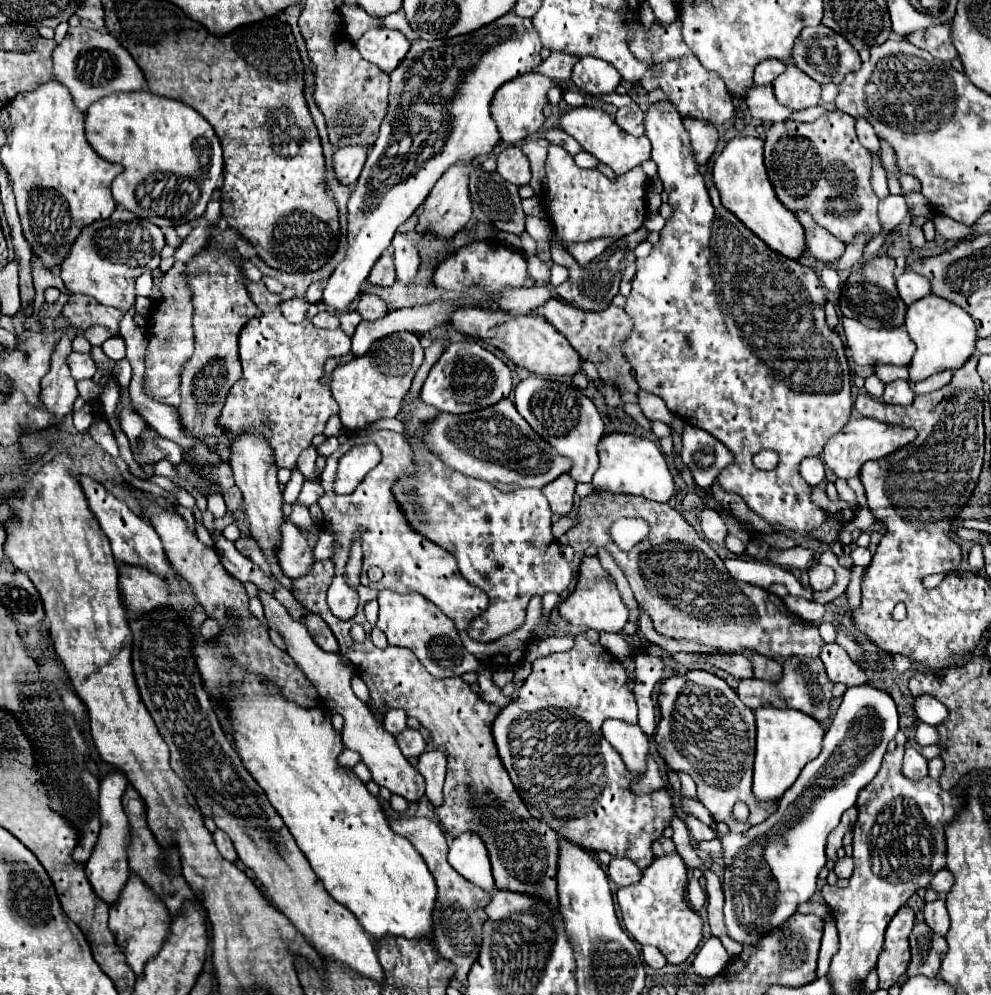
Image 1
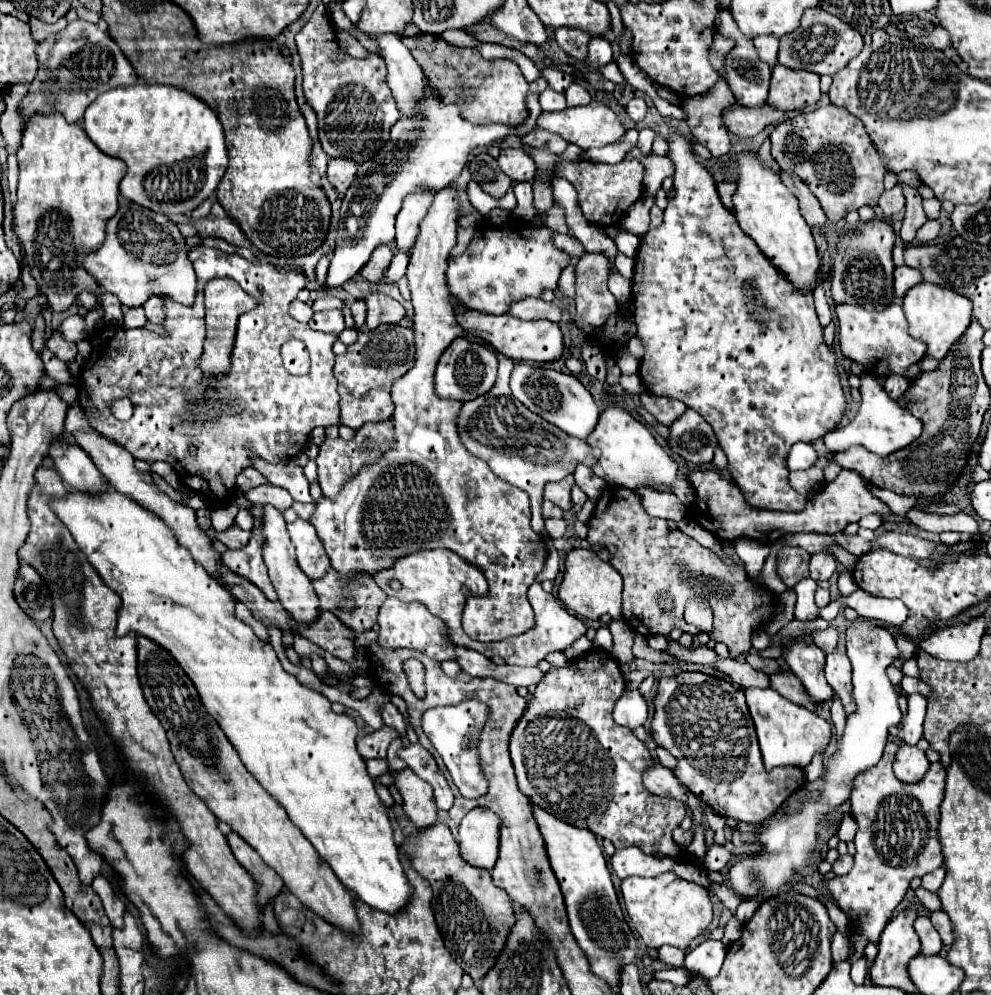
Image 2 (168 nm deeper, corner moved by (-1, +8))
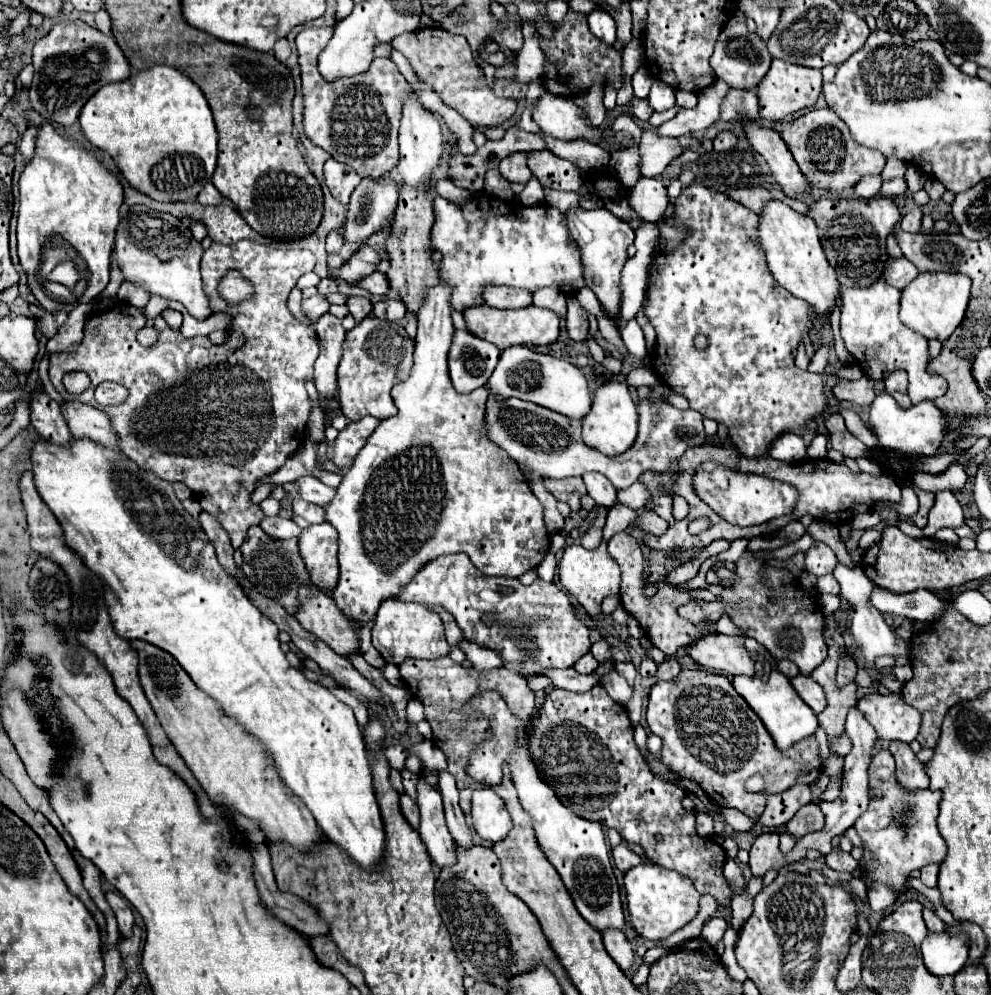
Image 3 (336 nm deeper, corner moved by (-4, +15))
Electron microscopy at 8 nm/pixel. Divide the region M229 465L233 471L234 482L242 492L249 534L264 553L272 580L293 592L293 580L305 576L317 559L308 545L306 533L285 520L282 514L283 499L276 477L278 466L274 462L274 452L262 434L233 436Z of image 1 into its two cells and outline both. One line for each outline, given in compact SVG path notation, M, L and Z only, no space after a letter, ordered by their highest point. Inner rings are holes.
M243 434L233 436L231 444L231 461L229 462L233 471L235 484L240 488L244 499L245 514L249 522L249 534L256 544L260 547L270 567L270 576L272 580L280 583L282 587L293 592L293 580L286 574L283 574L282 568L279 567L278 558L276 558L276 548L279 547L281 528L285 522L282 514L282 492L279 488L279 481L276 477L278 466L274 462L274 452L262 437L262 434Z
M285 520L281 528L279 547L276 548L276 558L283 574L294 580L305 576L317 559L308 545L306 533L300 531Z

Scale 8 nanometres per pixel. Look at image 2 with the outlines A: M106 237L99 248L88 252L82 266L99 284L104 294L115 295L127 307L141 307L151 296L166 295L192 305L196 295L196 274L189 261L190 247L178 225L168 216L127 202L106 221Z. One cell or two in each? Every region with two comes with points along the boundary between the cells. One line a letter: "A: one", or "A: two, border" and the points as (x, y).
A: one

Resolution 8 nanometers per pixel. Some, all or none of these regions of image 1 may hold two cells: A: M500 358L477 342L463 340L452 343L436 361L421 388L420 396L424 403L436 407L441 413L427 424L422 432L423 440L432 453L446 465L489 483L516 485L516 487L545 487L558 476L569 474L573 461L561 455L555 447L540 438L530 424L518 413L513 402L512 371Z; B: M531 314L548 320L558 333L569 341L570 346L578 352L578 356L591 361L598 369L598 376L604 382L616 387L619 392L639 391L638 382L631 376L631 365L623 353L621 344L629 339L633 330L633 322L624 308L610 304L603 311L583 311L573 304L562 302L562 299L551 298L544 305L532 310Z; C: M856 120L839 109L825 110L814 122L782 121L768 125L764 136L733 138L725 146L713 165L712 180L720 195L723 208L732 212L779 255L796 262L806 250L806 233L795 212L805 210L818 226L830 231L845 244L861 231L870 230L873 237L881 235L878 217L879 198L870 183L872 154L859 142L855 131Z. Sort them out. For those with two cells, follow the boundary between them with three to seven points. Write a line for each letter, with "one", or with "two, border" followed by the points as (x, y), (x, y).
A: two, border (511, 397), (502, 397), (494, 404), (470, 413), (441, 413)
B: one
C: two, border (763, 136), (762, 154), (767, 177), (777, 198), (794, 212)

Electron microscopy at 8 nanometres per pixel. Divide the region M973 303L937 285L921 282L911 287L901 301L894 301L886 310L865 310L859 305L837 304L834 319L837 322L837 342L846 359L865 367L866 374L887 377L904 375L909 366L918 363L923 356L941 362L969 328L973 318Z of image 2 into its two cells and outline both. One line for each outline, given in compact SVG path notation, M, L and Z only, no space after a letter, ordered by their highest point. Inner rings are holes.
M921 282L911 287L904 298L901 299L903 311L909 324L909 335L926 346L926 356L941 362L943 358L958 342L962 335L969 328L973 318L973 303L964 295L959 295L937 285Z
M899 301L890 303L886 310L865 310L853 304L837 304L833 310L841 352L846 359L865 367L866 374L876 378L886 378L891 374L904 375L909 366L926 356L925 344L909 335L909 324Z

